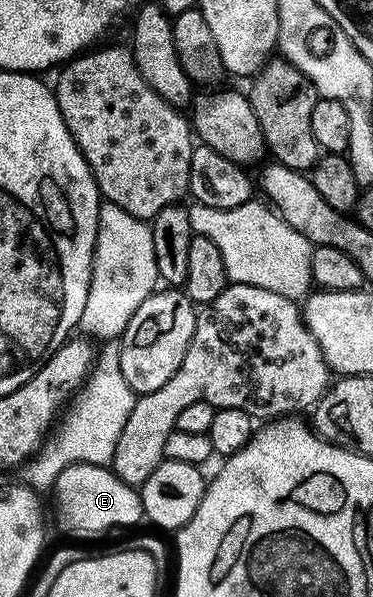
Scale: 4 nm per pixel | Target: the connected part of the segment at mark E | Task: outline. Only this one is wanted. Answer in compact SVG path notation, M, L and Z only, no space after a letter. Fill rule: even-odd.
M75 462L62 468L62 472L58 472L56 485L50 491L50 497L56 501L56 522L64 534L100 534L103 530L136 526L145 521L139 489L123 482L108 466Z

